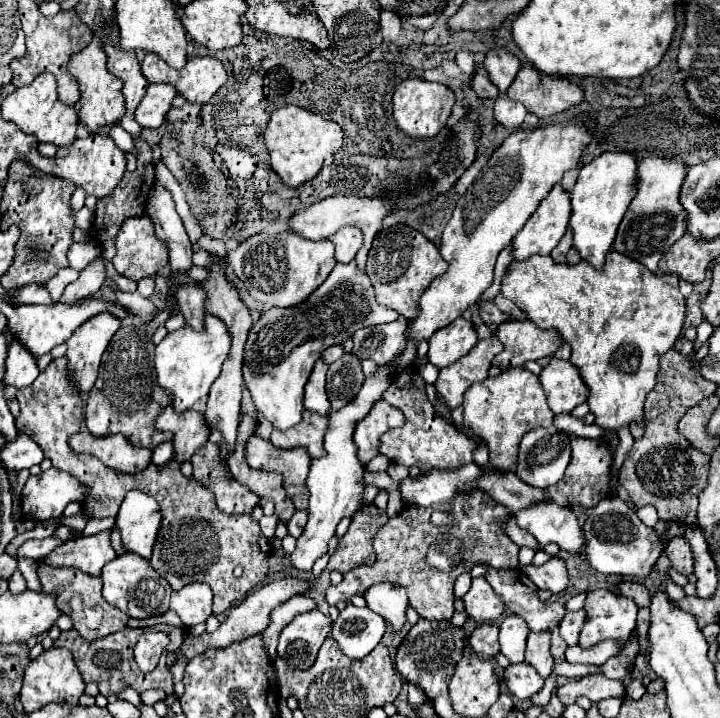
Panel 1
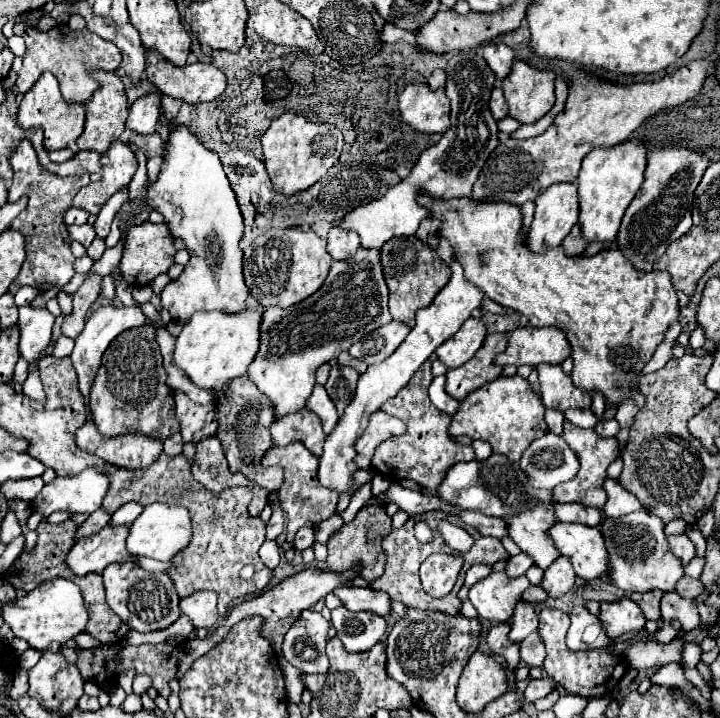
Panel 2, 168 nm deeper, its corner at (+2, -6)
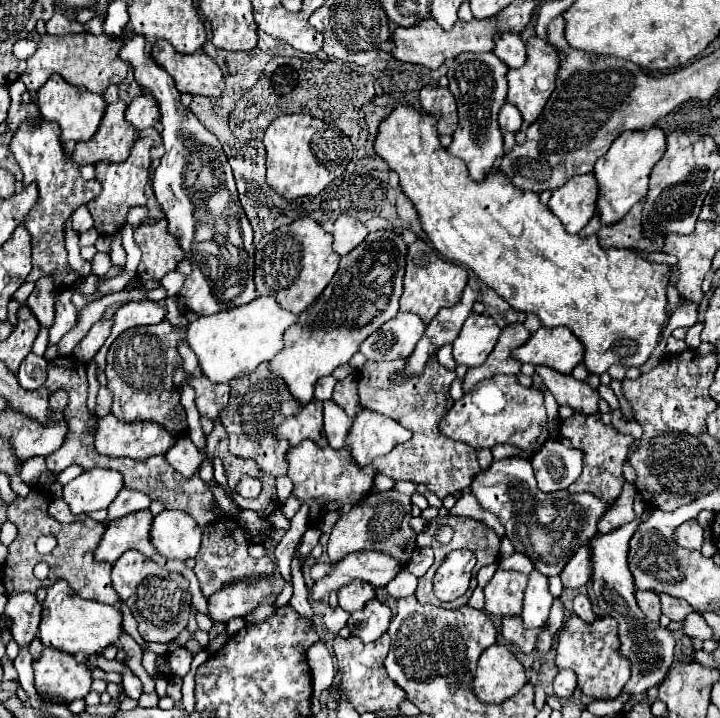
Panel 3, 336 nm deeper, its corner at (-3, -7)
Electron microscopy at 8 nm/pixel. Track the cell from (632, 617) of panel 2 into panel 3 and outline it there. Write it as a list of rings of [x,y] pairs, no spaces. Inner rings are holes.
[[[636,591],[636,601],[648,621],[660,619],[660,599],[652,591]]]

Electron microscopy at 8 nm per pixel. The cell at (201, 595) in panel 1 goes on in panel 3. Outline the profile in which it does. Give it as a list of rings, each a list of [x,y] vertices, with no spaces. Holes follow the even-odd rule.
[[[260,579],[256,583],[228,585],[228,589],[220,589],[208,599],[208,615],[214,623],[228,623],[232,617],[244,617],[252,609],[260,605],[262,599],[270,597],[268,579]]]

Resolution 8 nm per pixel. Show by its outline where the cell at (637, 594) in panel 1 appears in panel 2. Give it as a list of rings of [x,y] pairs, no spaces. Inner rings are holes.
[[[659,590],[645,592],[645,594],[631,594],[631,598],[641,606],[645,618],[655,620],[655,622],[661,620],[661,608],[659,608],[661,596],[663,596],[663,592],[659,592]]]

